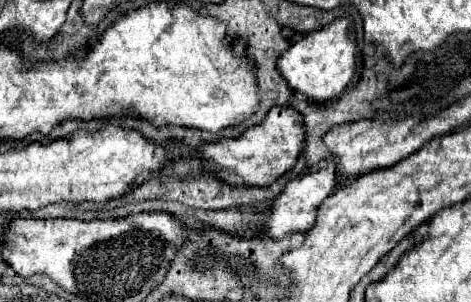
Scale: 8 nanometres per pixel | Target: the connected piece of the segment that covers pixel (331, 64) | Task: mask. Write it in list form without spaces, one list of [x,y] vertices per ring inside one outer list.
[[[341,16],[339,20],[333,20],[331,24],[309,32],[301,40],[297,40],[287,52],[283,52],[283,56],[279,58],[279,72],[293,90],[301,92],[311,100],[329,102],[343,94],[343,90],[353,78],[355,64],[357,64],[355,28],[353,22]]]

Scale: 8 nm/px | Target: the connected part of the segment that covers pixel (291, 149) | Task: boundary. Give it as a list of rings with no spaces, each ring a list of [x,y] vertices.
[[[273,106],[261,124],[247,128],[239,138],[235,140],[223,138],[219,144],[211,144],[211,148],[207,148],[207,164],[211,164],[211,172],[215,172],[227,184],[271,186],[279,176],[283,176],[297,164],[297,158],[301,156],[303,150],[305,150],[305,124],[301,114],[291,106]]]

